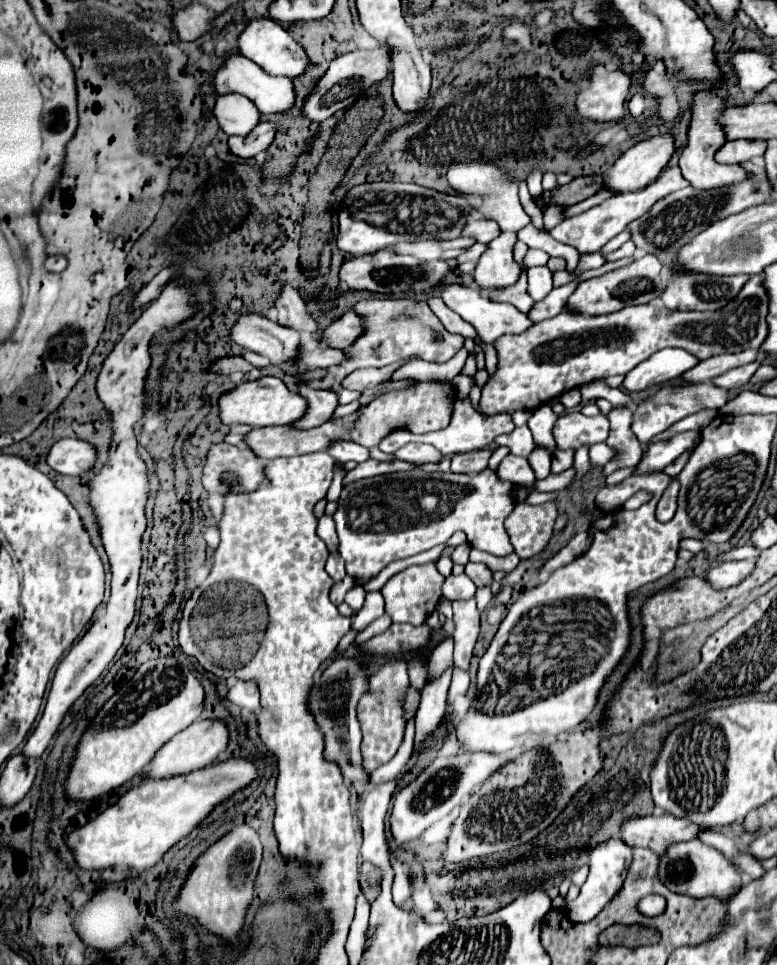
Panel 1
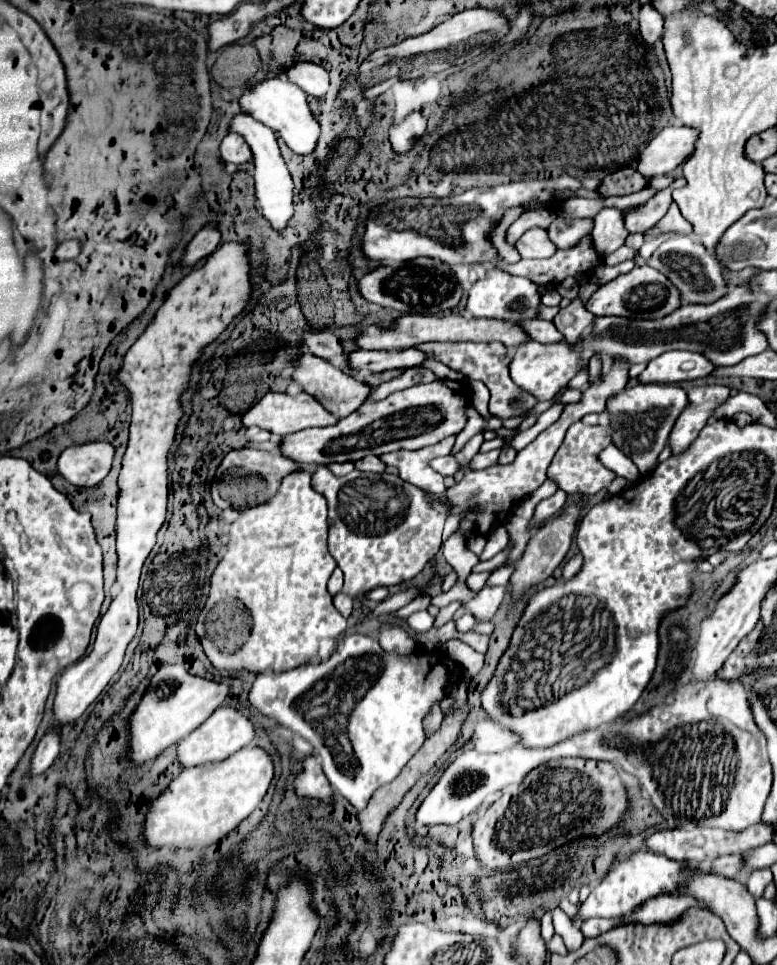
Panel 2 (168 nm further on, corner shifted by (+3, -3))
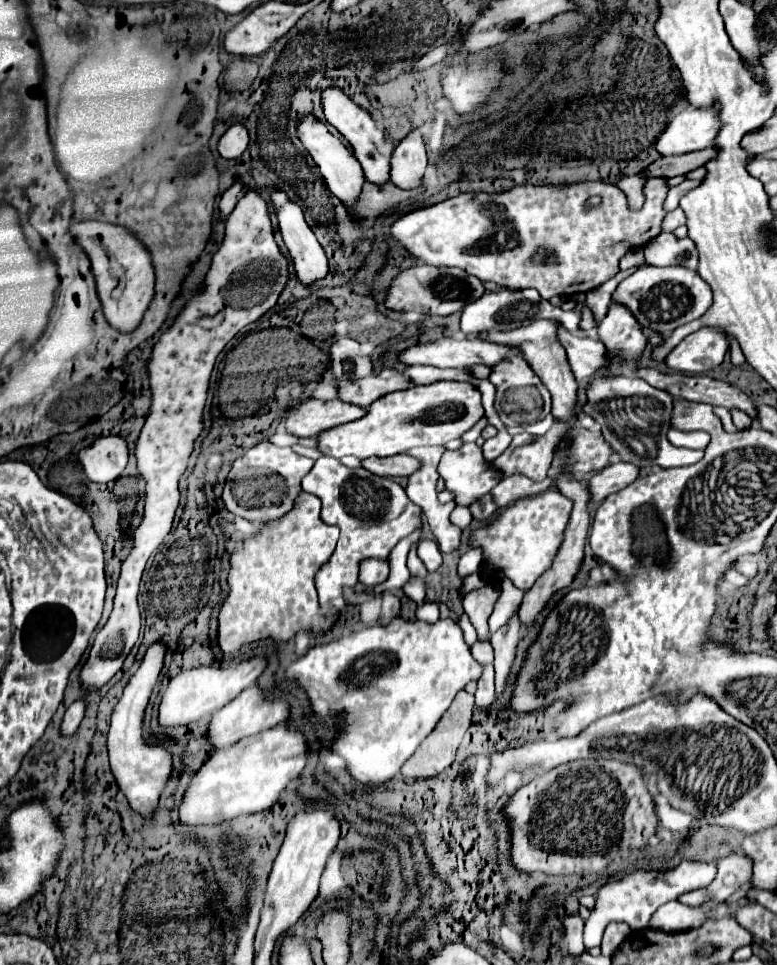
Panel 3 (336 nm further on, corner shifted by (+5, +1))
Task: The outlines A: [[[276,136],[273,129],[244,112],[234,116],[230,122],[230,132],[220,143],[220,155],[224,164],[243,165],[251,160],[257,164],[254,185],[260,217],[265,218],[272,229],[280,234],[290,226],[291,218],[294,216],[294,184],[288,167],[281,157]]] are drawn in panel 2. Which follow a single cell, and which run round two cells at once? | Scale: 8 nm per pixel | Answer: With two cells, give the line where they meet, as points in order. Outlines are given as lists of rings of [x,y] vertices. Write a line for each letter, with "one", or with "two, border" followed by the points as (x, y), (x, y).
A: two, border (230, 132), (237, 132), (244, 139), (250, 148), (252, 159)

